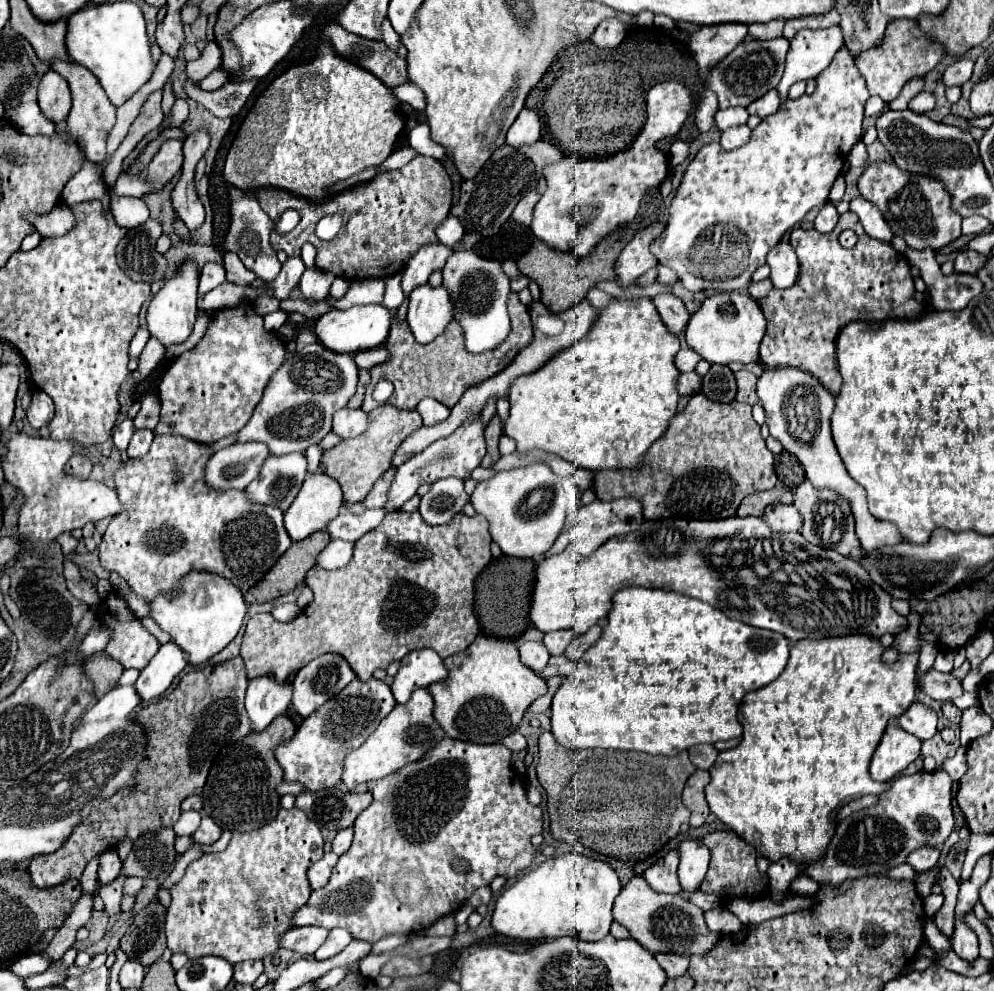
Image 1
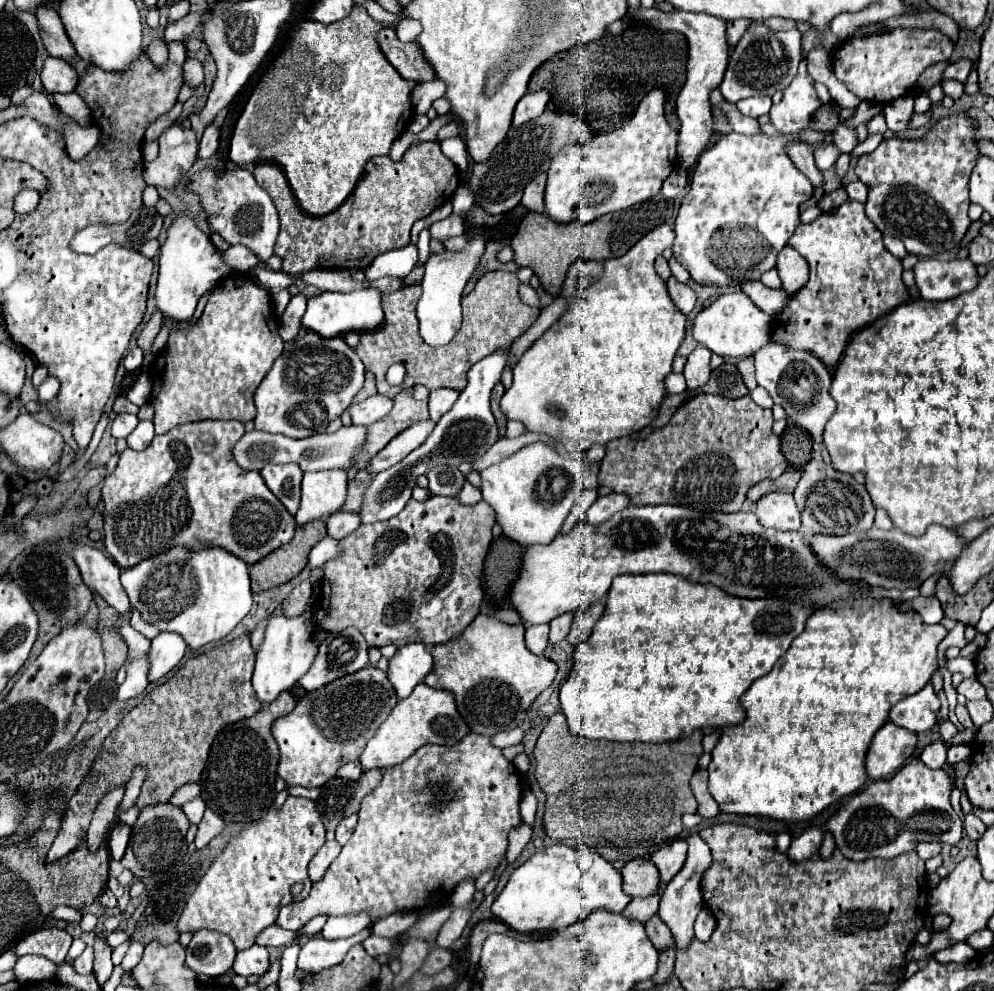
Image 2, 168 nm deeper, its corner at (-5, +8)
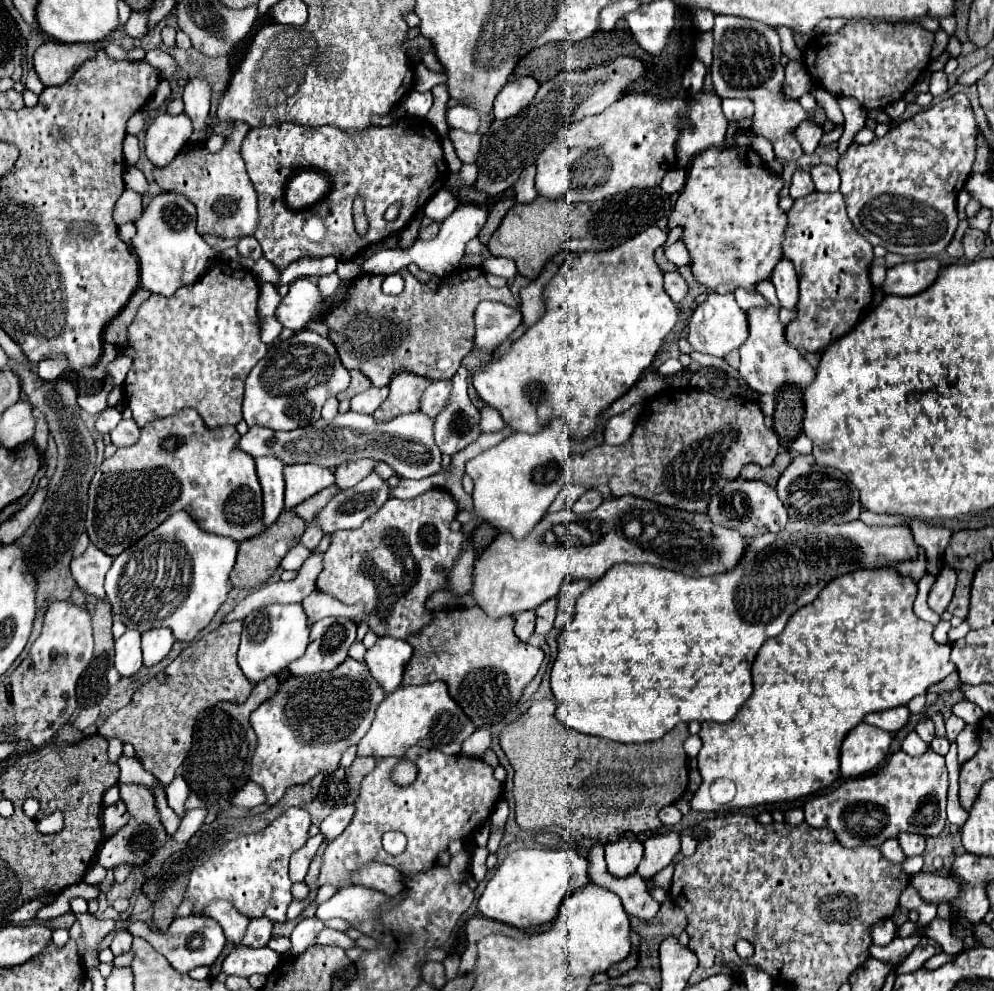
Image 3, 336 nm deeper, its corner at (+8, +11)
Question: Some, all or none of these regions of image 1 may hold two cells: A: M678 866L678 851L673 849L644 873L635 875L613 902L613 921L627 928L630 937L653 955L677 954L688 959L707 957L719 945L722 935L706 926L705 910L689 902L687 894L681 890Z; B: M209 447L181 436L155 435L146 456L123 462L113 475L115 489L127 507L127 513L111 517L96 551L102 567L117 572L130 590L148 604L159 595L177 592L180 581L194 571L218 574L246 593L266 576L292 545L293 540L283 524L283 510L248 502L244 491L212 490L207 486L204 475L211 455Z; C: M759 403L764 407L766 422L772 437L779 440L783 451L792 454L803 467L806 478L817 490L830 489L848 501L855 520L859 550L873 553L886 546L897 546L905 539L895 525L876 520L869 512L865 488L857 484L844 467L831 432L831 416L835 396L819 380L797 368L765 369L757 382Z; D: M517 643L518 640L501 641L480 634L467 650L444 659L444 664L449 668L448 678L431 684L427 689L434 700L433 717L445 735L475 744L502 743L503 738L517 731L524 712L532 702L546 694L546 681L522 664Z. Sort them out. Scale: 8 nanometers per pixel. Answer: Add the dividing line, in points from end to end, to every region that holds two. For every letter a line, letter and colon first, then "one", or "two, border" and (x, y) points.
A: two, border (641, 874), (644, 880), (656, 892), (666, 894), (682, 893)
B: one
C: one
D: one

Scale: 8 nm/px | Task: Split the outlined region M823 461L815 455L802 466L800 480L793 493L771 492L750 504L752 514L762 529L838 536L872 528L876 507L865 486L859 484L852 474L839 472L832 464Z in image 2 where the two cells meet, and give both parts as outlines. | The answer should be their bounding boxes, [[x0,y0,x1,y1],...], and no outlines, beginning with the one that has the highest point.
[[792,455,876,536],[750,492,802,532]]

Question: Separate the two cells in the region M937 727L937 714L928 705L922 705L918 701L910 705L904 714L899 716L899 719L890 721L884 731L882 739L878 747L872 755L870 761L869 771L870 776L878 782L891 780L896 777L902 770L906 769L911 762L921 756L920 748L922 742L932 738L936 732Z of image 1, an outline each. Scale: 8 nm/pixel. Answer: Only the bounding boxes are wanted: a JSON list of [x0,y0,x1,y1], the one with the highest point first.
[[896,700,938,741],[869,720,922,782]]

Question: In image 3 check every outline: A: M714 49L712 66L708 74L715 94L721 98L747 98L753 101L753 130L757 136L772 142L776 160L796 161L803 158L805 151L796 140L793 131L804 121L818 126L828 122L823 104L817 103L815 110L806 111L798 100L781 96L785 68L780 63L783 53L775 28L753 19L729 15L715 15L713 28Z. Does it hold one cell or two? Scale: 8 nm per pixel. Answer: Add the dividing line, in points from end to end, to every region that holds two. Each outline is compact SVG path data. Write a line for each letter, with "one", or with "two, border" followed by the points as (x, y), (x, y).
A: one

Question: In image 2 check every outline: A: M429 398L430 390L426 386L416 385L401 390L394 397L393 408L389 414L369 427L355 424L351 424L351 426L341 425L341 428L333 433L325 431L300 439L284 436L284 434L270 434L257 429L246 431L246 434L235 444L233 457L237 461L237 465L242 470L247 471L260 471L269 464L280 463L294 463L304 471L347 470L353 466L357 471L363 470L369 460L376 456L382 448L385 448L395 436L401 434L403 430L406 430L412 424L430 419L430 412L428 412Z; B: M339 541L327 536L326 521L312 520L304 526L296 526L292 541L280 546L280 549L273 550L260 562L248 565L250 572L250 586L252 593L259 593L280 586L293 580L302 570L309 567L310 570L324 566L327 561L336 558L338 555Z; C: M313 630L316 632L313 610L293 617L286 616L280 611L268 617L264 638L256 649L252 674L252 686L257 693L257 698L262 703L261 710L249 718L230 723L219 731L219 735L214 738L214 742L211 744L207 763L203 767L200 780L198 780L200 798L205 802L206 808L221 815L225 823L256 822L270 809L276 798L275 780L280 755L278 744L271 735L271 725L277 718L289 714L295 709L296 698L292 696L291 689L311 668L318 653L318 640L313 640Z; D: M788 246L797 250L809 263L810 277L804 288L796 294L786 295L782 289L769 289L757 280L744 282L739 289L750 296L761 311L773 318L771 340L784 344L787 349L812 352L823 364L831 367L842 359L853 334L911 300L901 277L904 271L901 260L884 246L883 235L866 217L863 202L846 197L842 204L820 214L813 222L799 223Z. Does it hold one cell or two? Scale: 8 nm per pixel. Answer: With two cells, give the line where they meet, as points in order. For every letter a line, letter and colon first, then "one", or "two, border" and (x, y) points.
A: two, border (368, 427), (365, 444), (363, 449), (353, 459), (353, 465)
B: two, border (326, 536), (308, 552), (306, 559), (308, 566)
C: two, border (290, 691), (281, 691), (269, 703), (262, 705)
D: two, border (790, 295), (786, 306), (772, 317)

